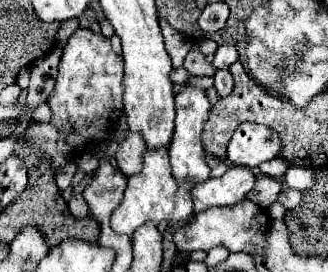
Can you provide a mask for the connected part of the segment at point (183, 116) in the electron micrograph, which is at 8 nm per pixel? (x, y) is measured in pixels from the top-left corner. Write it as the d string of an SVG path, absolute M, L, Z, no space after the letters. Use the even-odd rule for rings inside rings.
M186 85L186 89L176 95L176 127L174 127L174 137L168 147L168 153L170 153L172 173L178 183L184 183L188 179L194 183L204 183L210 179L210 167L206 163L204 147L202 147L202 129L204 129L210 109L212 109L212 105L206 99L204 89Z

